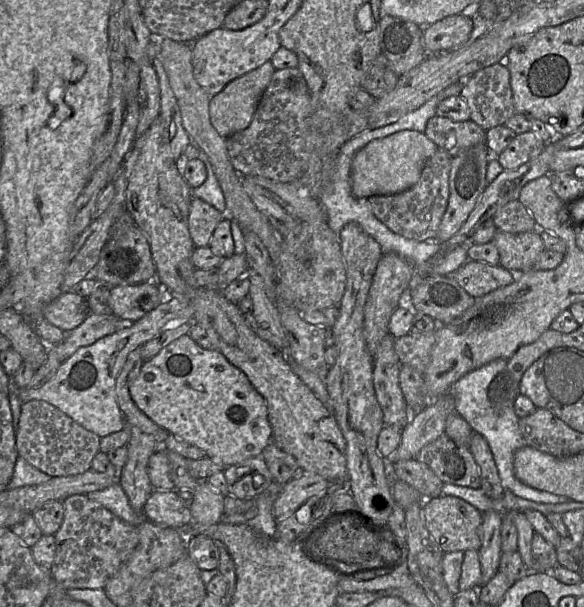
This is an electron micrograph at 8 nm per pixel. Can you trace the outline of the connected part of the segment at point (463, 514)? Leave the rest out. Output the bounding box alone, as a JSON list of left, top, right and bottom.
[422,495,482,552]

